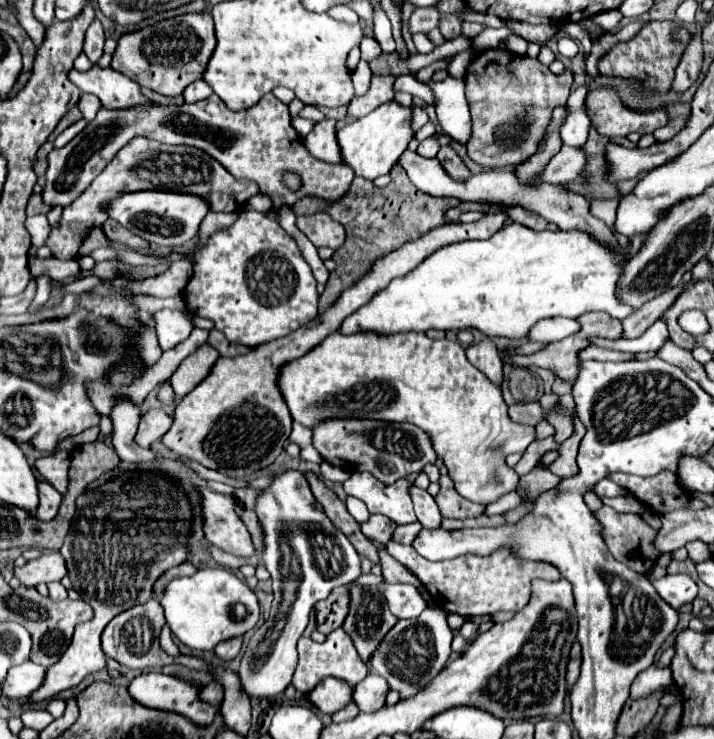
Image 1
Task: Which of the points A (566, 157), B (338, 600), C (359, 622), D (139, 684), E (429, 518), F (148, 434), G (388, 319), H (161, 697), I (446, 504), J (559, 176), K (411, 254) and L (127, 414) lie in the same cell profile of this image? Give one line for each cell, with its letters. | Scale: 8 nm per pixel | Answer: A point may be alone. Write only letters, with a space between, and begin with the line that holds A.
A J
B
C
D H
E
F
G
I
K
L

